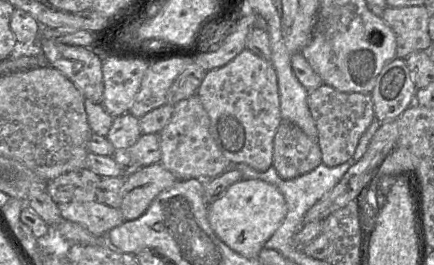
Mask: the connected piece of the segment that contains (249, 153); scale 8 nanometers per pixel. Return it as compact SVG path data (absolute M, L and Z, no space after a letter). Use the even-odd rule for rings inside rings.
M244 49L225 66L208 71L196 95L208 114L212 138L232 165L244 163L257 171L272 166L274 137L282 117L277 74L271 61Z

